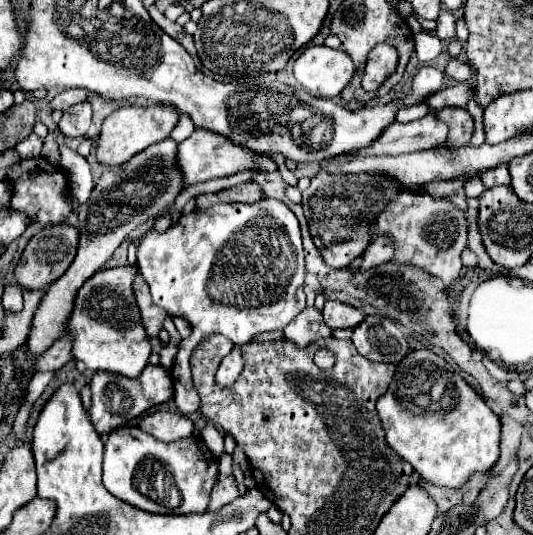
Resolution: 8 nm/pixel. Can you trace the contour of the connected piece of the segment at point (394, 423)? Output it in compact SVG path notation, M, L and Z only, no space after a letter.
M419 348L411 350L399 364L389 384L387 392L377 400L377 414L385 430L387 444L407 458L407 462L419 472L421 478L429 480L435 486L459 488L469 476L477 470L485 472L493 468L499 458L499 438L501 438L501 422L499 416L491 412L485 400L461 378L461 374L447 364L443 358L433 354L431 350Z

